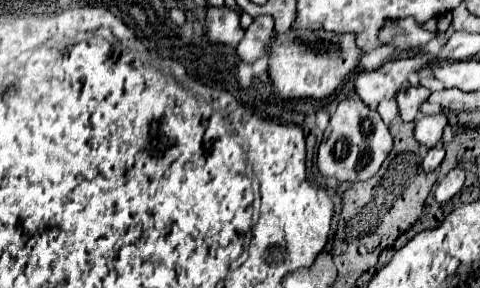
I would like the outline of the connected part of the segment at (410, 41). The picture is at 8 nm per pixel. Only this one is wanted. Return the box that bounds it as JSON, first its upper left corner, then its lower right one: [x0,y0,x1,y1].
[380,18,434,52]

